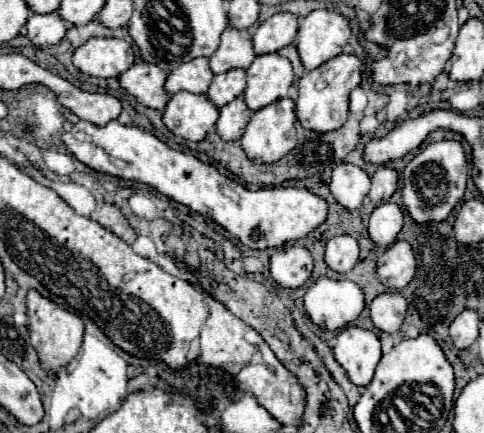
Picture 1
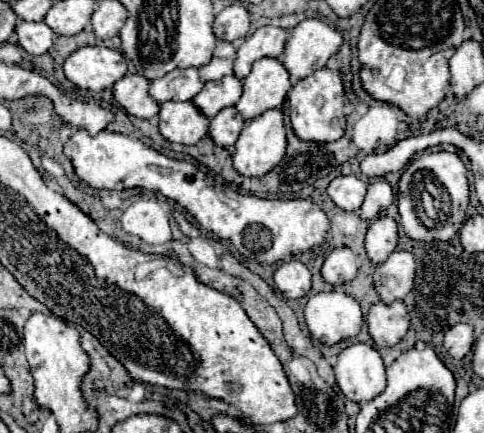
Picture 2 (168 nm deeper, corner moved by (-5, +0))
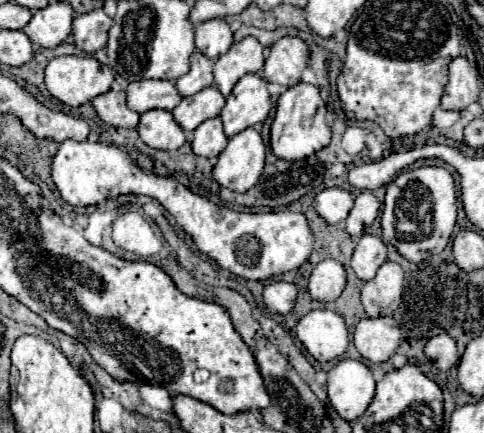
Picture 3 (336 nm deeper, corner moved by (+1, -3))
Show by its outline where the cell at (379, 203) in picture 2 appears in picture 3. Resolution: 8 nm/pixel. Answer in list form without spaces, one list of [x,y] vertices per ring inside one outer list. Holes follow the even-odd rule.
[[[370,190],[360,192],[356,196],[354,208],[350,210],[350,214],[346,218],[346,232],[350,236],[362,236],[364,230],[376,220],[378,212],[380,212],[378,198]]]

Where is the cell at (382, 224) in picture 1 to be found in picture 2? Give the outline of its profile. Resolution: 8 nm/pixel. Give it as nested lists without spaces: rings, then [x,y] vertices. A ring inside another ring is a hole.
[[[378,217],[372,221],[366,233],[366,255],[372,263],[380,265],[398,245],[398,225],[392,217]]]

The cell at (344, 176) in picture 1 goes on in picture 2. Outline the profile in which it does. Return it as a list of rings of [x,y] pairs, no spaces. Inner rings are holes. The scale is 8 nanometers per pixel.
[[[340,175],[332,179],[326,189],[326,195],[336,203],[336,207],[344,211],[358,211],[366,195],[366,185],[356,175]]]

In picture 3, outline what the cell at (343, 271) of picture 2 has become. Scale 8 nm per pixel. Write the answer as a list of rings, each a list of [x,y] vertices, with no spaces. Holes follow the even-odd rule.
[[[322,260],[310,274],[310,294],[314,300],[330,302],[340,296],[346,286],[346,270],[336,260]]]

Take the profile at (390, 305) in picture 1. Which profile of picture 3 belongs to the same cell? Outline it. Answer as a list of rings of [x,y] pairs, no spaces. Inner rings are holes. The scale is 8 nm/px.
[[[392,316],[360,320],[354,330],[354,344],[366,360],[388,360],[400,344],[400,330],[396,320]]]

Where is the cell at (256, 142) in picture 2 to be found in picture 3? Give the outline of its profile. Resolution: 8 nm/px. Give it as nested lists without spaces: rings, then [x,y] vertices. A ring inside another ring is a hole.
[[[246,128],[230,138],[214,166],[214,178],[220,186],[246,192],[258,182],[264,170],[264,160],[266,146],[260,132],[256,128]]]

